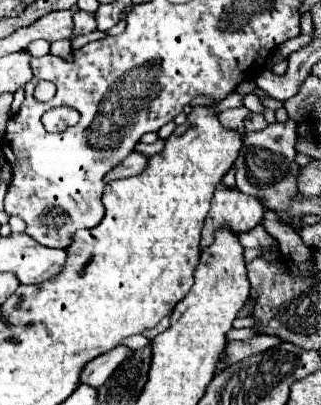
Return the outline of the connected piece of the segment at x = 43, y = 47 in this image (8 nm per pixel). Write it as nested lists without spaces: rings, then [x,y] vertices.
[[[35,40],[31,42],[25,50],[29,52],[33,57],[41,57],[50,52],[51,44],[45,40]]]

